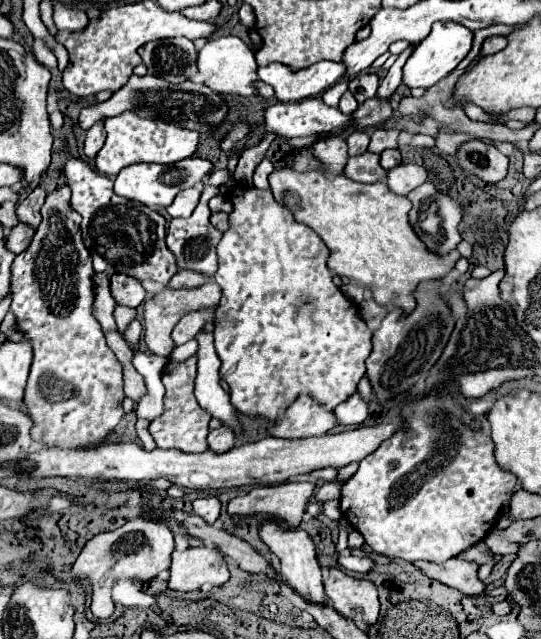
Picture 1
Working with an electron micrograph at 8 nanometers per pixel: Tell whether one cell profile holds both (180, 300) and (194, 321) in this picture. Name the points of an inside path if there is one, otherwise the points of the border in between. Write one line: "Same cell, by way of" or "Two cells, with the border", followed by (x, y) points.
Two cells, with the border (176, 345), (172, 339), (172, 331), (177, 322), (183, 317), (183, 314), (218, 305)

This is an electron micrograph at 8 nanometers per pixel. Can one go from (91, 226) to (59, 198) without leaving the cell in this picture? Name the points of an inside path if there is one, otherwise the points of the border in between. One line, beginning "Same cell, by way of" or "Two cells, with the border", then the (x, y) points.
Two cells, with the border (63, 185), (70, 188), (70, 207), (77, 214), (81, 215), (82, 222), (80, 227), (83, 244), (91, 255), (93, 268), (96, 270), (96, 273)

